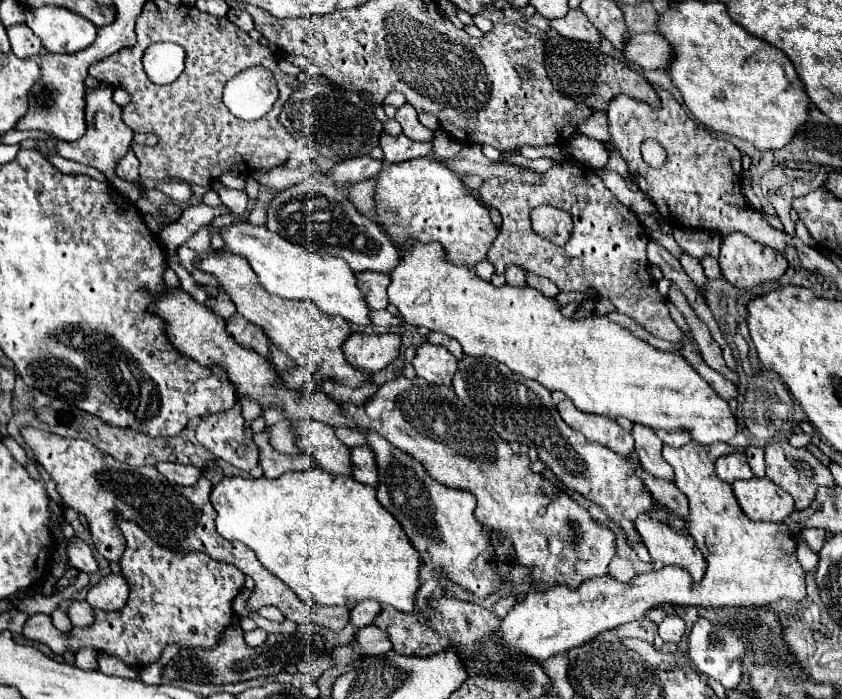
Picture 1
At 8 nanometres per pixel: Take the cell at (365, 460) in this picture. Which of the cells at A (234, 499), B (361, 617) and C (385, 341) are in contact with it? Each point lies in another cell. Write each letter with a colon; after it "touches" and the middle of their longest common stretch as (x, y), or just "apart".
A: touches (362, 482)
B: apart
C: apart

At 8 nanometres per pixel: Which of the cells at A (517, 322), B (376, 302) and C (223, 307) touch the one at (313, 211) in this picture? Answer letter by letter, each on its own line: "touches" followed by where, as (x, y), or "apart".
A: touches (397, 263)
B: touches (373, 270)
C: apart

